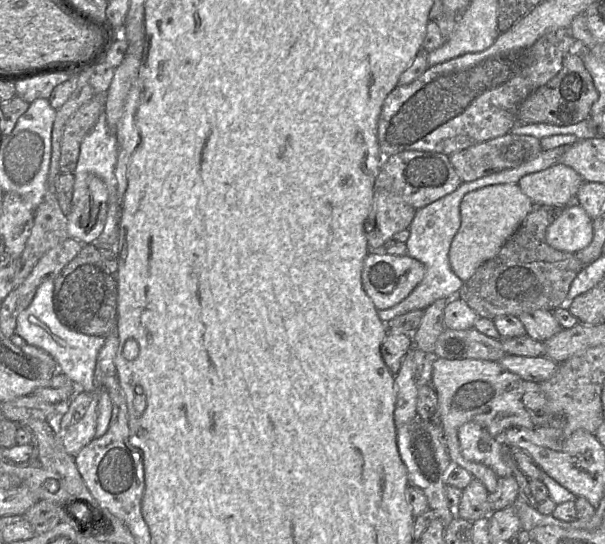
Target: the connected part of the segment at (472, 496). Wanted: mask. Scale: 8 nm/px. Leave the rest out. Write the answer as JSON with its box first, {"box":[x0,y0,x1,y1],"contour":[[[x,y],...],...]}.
{"box":[455,479,495,522],"contour":[[[476,479],[462,490],[462,496],[458,508],[455,511],[457,517],[470,522],[482,518],[489,518],[495,512],[488,501],[489,492],[484,484]]]}

